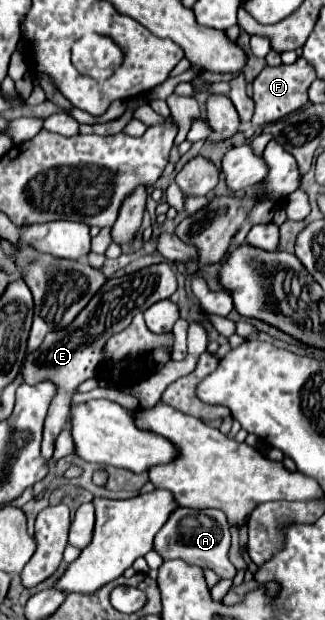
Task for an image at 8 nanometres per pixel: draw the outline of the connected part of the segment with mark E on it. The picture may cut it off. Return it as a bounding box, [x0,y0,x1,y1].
[21,263,177,459]

